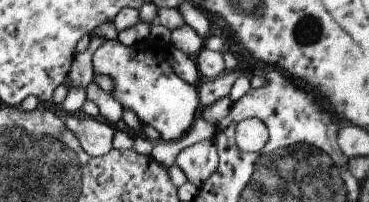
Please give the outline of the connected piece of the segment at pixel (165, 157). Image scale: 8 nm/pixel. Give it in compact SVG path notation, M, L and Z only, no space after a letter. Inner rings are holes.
M200 114L198 118L194 118L192 126L186 130L186 134L182 134L182 138L178 140L170 140L170 142L164 142L164 140L158 140L150 152L152 160L158 162L162 168L170 168L174 164L174 158L188 146L200 142L200 140L212 140L212 136L216 136L216 126L206 122Z

